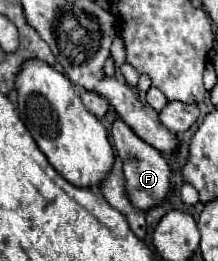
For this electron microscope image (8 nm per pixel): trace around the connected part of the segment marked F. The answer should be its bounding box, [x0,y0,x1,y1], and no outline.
[111,120,169,210]

